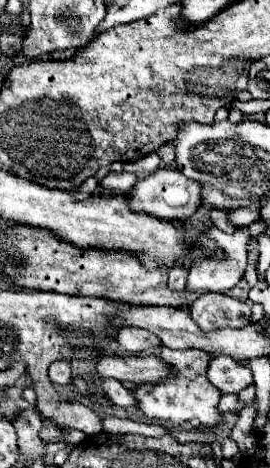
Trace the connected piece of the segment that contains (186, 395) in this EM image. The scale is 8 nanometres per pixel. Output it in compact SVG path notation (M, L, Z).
M164 347L156 355L173 367L173 375L169 377L169 381L159 383L159 385L141 384L135 387L133 395L137 399L137 407L149 419L167 421L171 425L179 425L193 417L197 417L203 425L217 425L221 421L219 411L217 411L221 393L213 389L213 385L207 379L207 367L209 367L207 353L199 349L179 351Z

